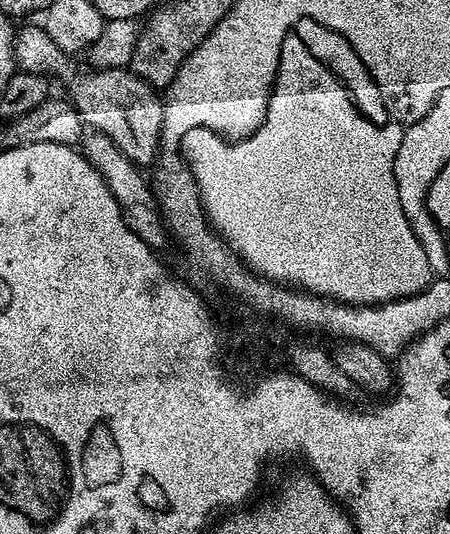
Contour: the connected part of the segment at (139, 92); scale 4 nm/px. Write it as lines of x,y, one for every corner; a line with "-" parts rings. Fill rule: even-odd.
99,67
81,71
73,83
71,102
81,114
84,126
106,134
136,165
149,163
157,155
157,142
163,139
161,126
166,121
165,103
155,88
132,69

